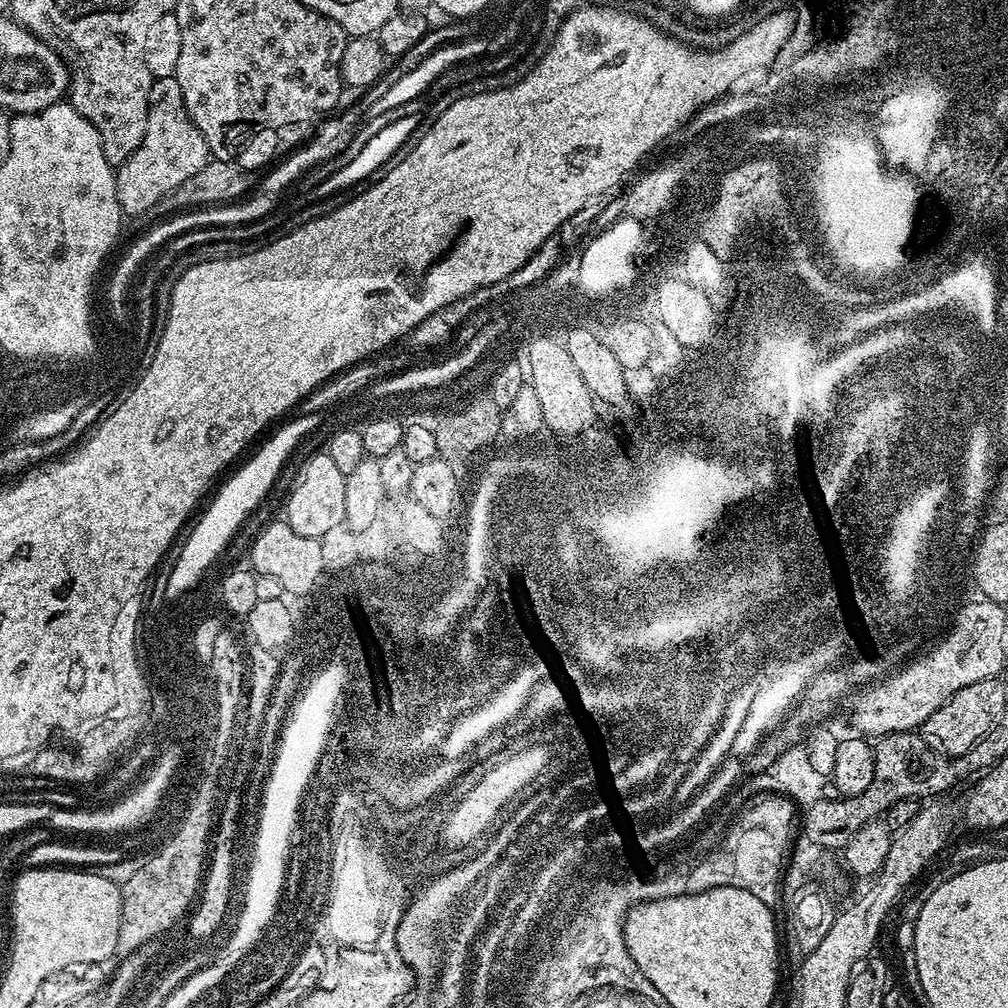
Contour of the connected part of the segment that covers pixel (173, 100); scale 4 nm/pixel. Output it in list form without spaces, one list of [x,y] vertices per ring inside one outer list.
[[[157,75],[150,86],[148,121],[142,146],[138,146],[138,150],[134,150],[134,154],[130,154],[130,158],[126,158],[126,162],[115,169],[116,193],[121,213],[125,217],[151,213],[161,192],[181,185],[198,170],[202,170],[209,161],[208,143],[186,110],[182,86],[178,86],[175,75]]]

